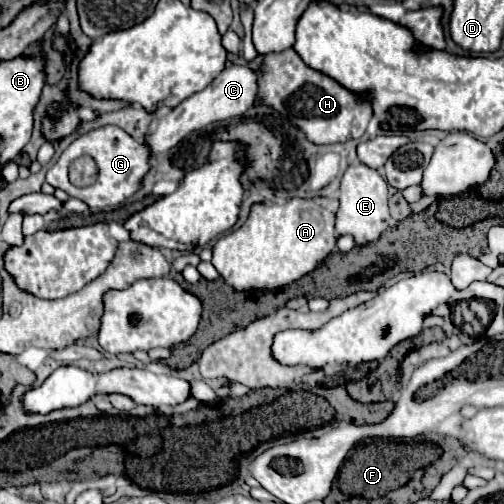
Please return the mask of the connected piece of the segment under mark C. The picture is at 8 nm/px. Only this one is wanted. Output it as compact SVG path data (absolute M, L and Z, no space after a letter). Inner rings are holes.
M231 65L223 69L203 91L187 97L177 107L167 109L157 115L155 129L143 137L143 143L147 143L151 151L151 161L155 161L167 149L175 147L187 133L203 129L213 121L223 121L229 117L243 115L253 105L255 95L257 95L257 75L253 69L249 69L247 65Z

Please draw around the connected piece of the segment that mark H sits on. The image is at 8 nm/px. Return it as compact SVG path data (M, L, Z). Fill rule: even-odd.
M295 49L265 55L263 71L259 77L259 99L257 103L271 105L285 121L291 121L303 129L313 143L341 143L349 139L361 139L373 117L369 99L347 91L343 85L335 83L329 75L315 71L299 59Z

